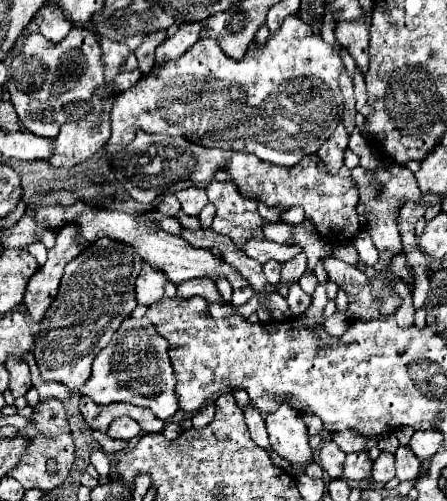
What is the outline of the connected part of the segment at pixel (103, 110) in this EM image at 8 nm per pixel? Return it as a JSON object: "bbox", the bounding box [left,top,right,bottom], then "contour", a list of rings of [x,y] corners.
{"bbox":[50,95,110,167],"contour":[[[96,95],[92,97],[94,111],[90,111],[82,123],[64,125],[60,135],[56,137],[54,155],[50,163],[54,167],[74,167],[96,153],[110,137],[110,101],[100,101]]]}

